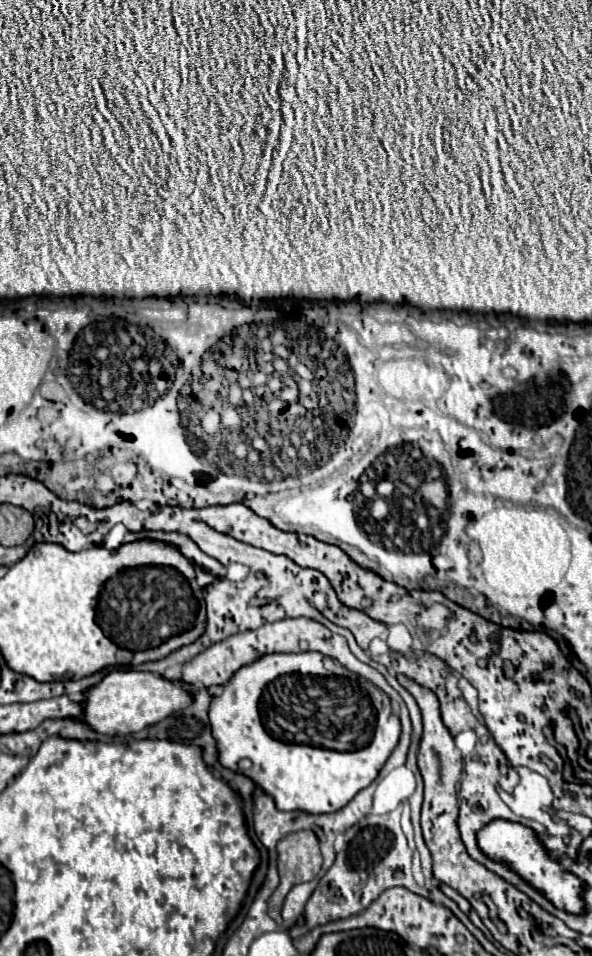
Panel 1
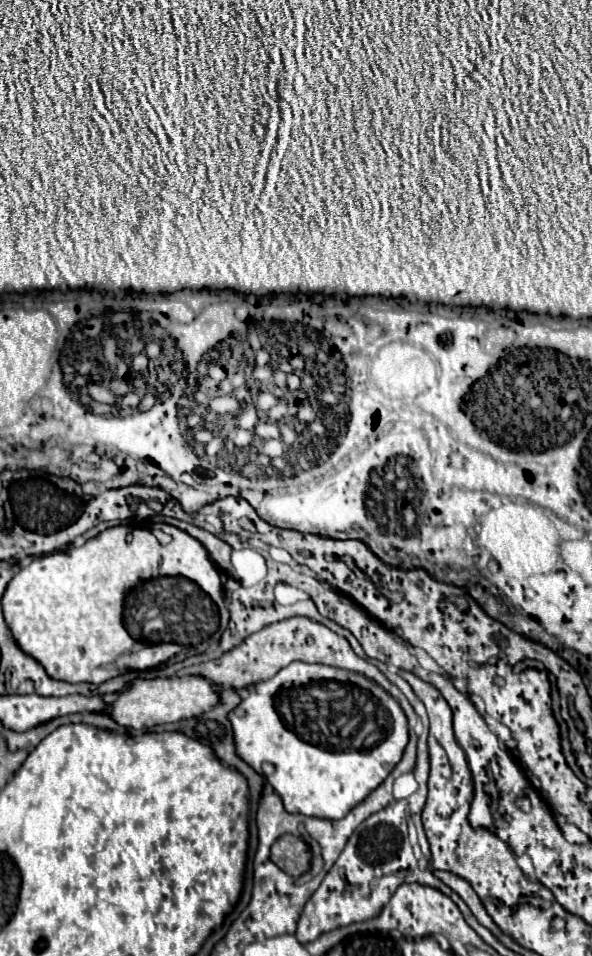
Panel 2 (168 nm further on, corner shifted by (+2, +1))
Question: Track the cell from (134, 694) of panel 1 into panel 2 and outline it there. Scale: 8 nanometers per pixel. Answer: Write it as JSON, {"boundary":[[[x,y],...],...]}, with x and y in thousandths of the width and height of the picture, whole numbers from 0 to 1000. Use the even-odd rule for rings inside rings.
{"boundary":[[[314,706],[294,710],[230,710],[216,723],[206,723],[199,733],[186,737],[186,748],[199,758],[223,763],[250,763],[260,758],[297,756],[304,752],[321,752],[355,744],[372,735],[372,723],[365,717],[338,706]]]}

